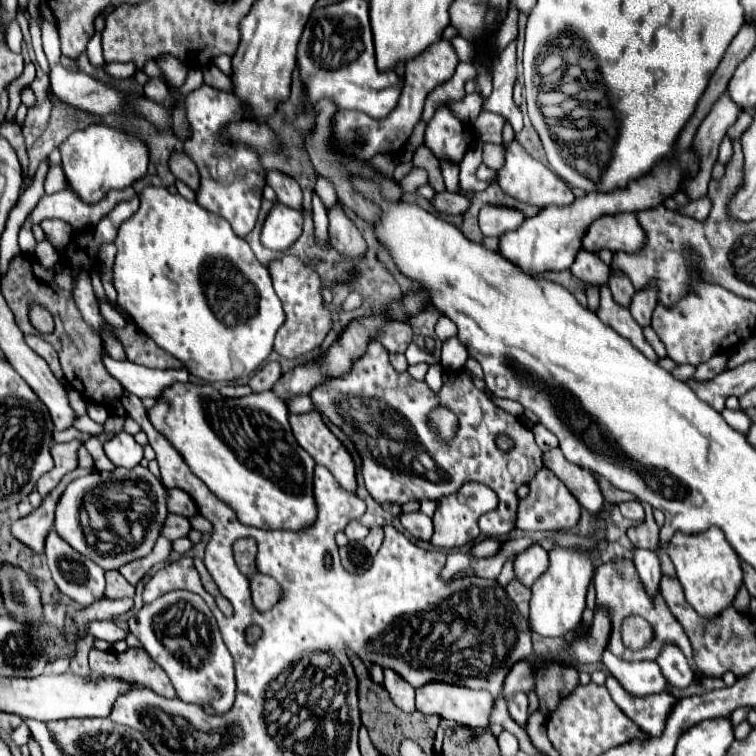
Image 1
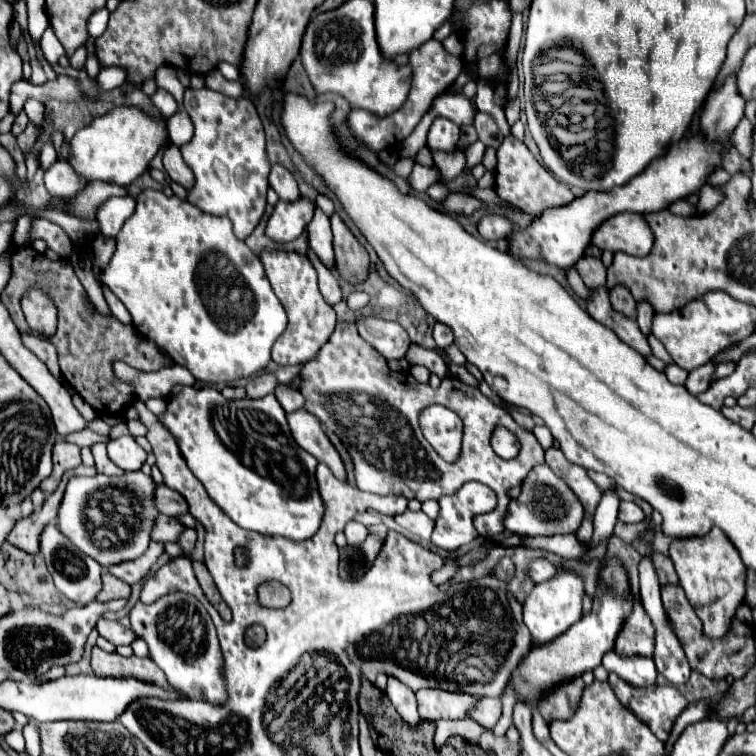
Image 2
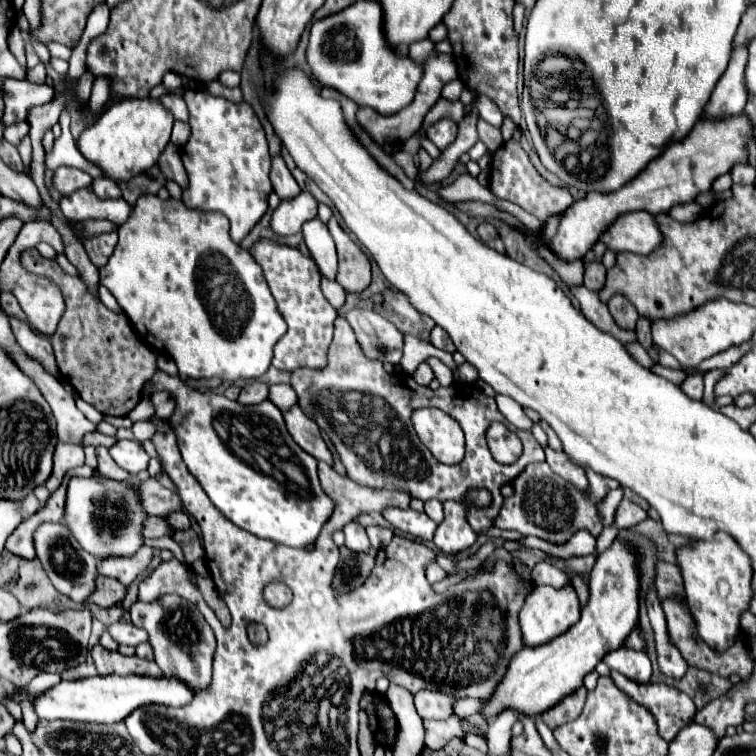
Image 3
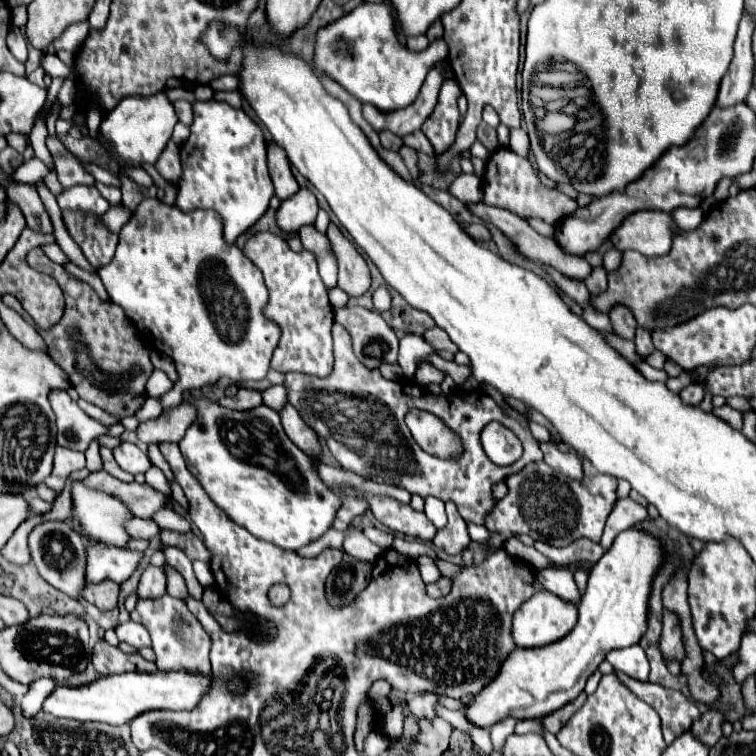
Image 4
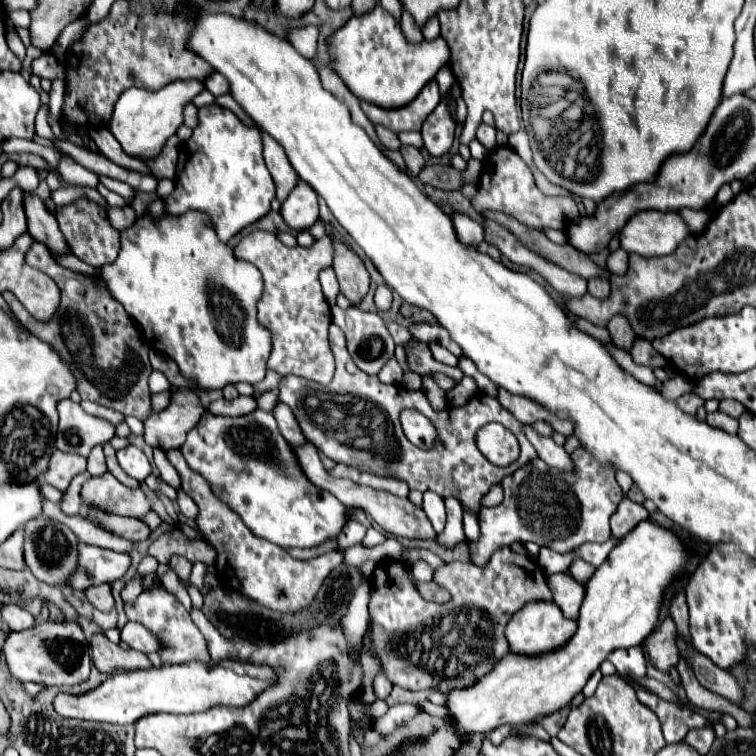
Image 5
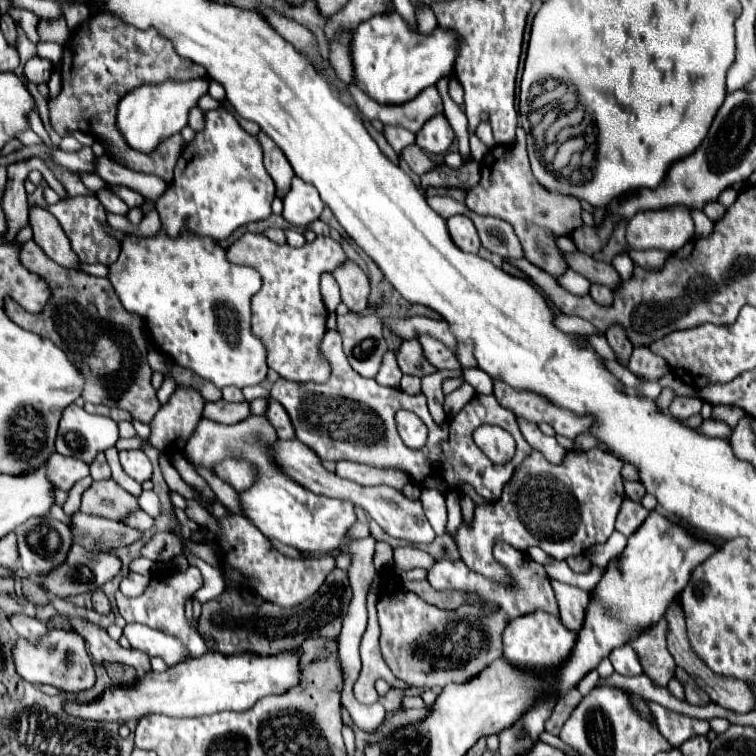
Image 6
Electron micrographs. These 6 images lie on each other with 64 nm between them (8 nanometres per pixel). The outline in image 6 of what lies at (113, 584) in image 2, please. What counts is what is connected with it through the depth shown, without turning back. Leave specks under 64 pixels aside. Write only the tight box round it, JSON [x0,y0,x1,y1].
[92,588,112,614]

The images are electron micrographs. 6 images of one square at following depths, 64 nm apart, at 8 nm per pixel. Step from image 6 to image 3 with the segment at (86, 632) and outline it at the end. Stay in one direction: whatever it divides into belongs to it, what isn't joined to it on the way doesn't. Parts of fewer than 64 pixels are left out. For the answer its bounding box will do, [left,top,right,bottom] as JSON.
[92,644,164,676]

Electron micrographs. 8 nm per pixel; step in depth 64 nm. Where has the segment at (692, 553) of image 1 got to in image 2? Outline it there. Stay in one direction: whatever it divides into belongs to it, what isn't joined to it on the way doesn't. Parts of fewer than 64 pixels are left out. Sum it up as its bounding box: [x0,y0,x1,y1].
[670,528,746,638]

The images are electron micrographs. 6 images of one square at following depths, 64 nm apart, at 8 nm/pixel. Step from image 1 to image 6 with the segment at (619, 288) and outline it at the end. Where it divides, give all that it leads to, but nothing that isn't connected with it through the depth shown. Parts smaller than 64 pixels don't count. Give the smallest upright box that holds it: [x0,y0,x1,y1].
[606,324,634,364]

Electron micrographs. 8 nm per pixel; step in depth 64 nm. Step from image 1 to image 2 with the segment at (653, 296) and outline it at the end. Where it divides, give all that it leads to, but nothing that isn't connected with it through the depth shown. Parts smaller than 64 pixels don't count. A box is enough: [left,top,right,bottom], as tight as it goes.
[636,300,654,334]

